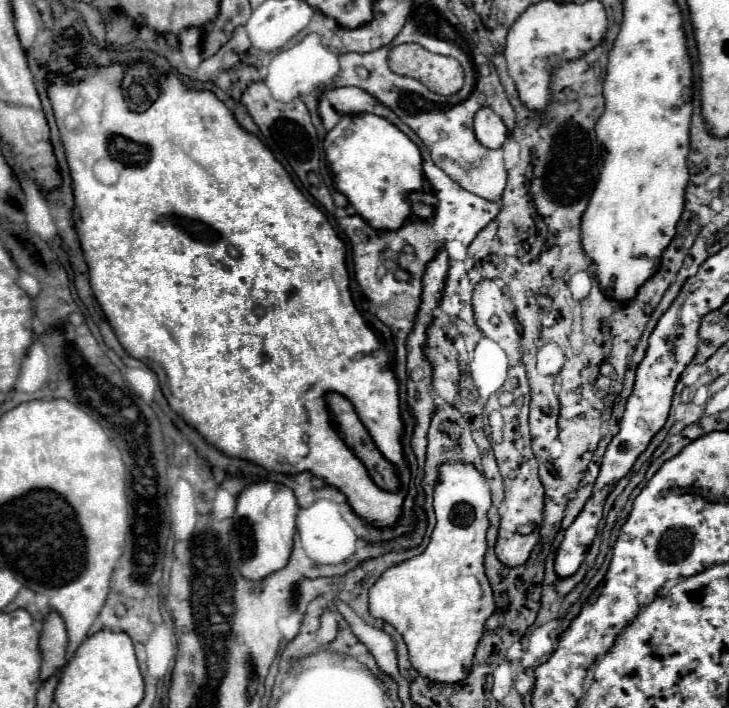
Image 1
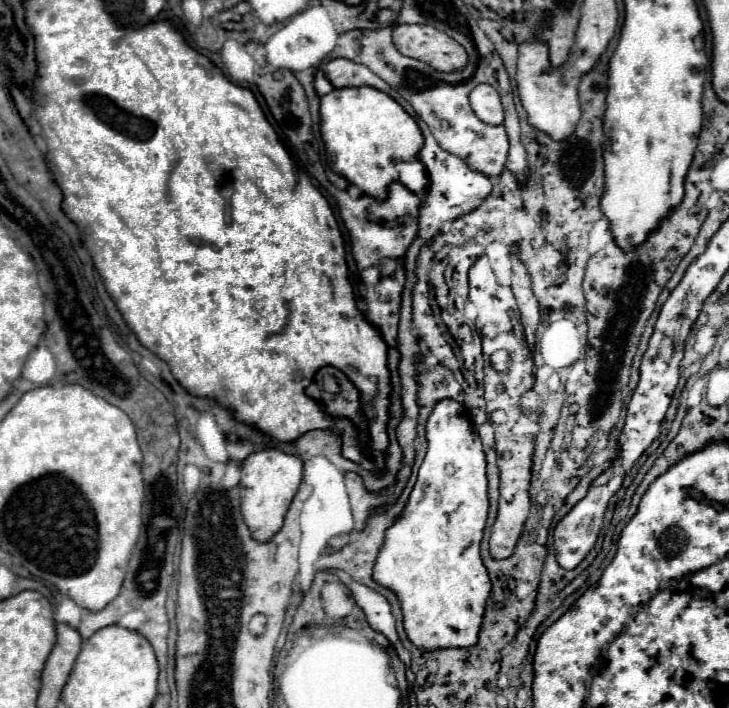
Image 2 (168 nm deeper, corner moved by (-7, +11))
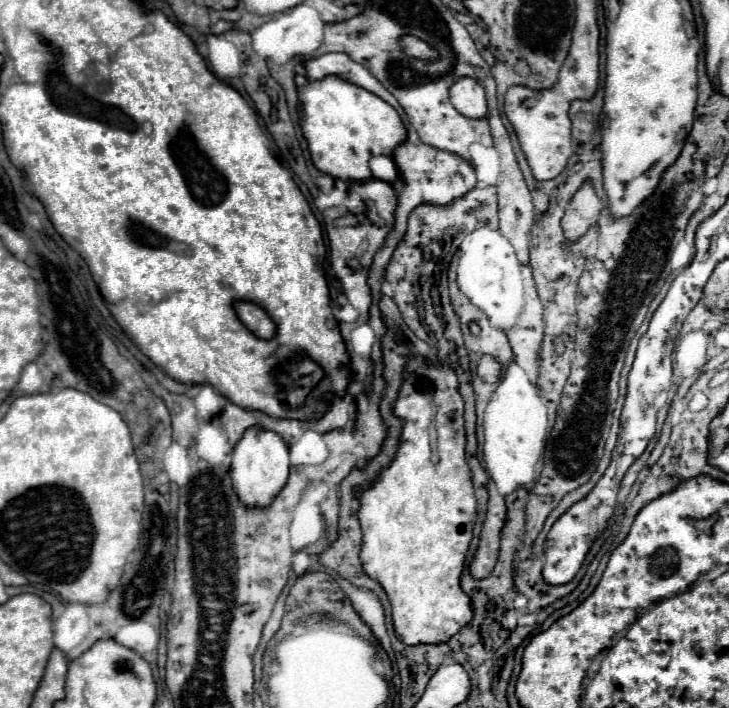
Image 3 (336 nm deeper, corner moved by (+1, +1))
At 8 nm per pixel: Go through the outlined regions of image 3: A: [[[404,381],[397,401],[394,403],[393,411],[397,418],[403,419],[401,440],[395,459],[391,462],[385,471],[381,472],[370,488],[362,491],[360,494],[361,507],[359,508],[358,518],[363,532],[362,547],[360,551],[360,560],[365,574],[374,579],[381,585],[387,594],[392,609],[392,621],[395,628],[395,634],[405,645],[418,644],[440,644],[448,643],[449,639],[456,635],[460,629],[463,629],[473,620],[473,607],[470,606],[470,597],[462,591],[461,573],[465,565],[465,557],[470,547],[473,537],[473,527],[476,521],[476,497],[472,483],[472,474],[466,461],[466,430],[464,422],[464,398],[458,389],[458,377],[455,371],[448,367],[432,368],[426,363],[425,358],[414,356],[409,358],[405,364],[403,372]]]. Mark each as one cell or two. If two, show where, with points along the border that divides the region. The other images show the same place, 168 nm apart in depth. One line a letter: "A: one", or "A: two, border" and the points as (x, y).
A: one

